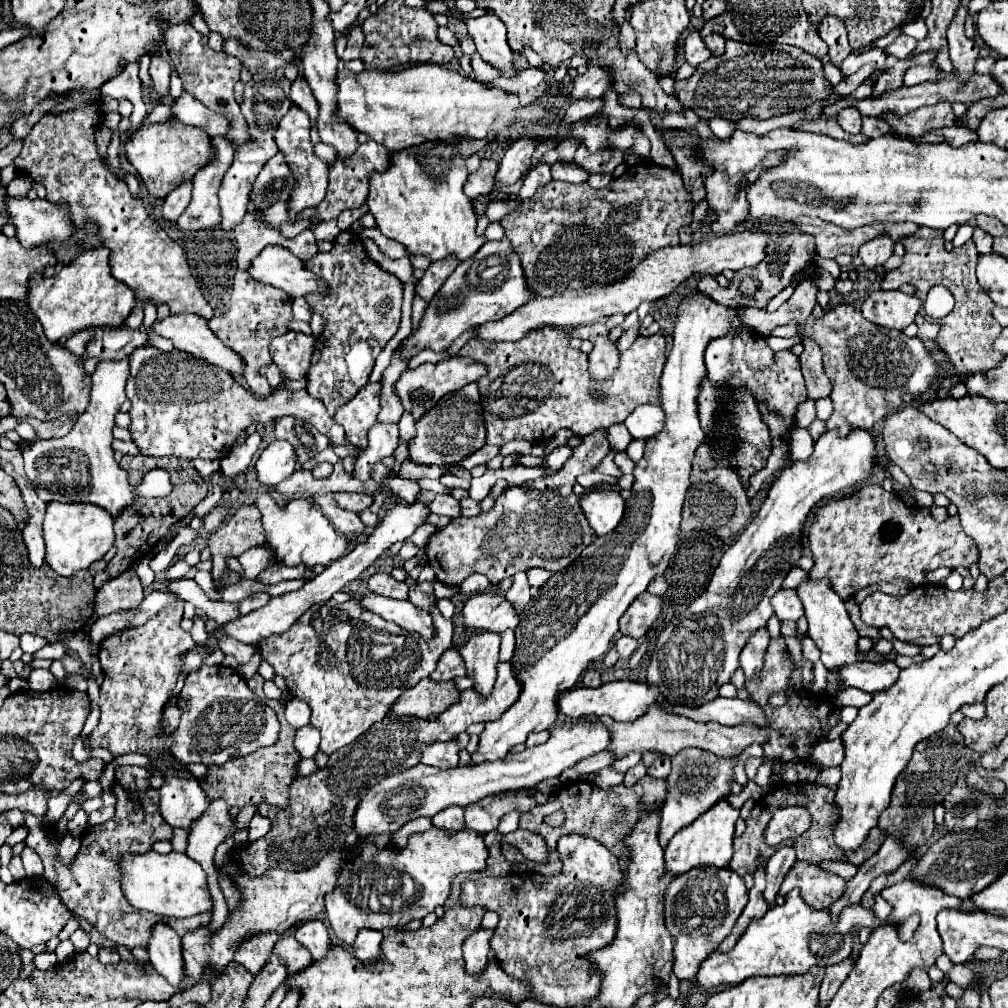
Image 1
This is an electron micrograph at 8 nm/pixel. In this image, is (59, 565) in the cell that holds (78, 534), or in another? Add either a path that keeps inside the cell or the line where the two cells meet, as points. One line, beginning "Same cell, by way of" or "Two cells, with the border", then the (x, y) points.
Same cell, by way of (65, 551)

